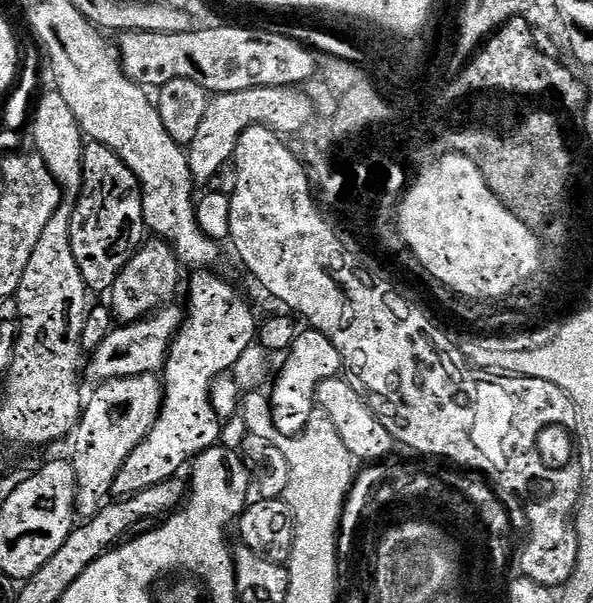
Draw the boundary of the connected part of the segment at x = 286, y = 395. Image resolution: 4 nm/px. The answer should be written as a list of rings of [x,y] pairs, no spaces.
[[[313,330],[299,331],[290,351],[285,353],[282,369],[277,369],[269,389],[270,409],[274,425],[278,427],[279,433],[284,436],[299,436],[308,426],[316,412],[316,401],[318,399],[318,388],[325,380],[335,379],[338,371],[343,371],[344,365],[340,350],[324,338],[324,334]]]

